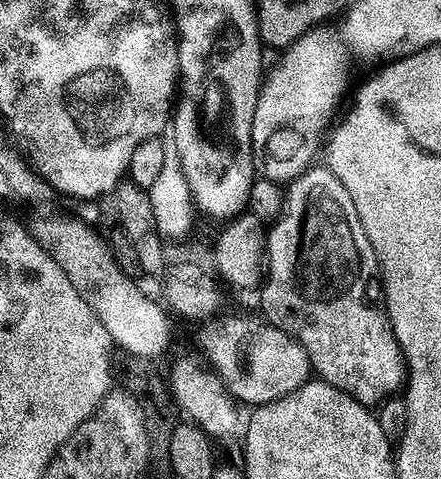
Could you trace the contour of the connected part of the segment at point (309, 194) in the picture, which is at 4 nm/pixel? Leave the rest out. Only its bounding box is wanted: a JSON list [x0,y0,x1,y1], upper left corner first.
[260,167,407,407]

